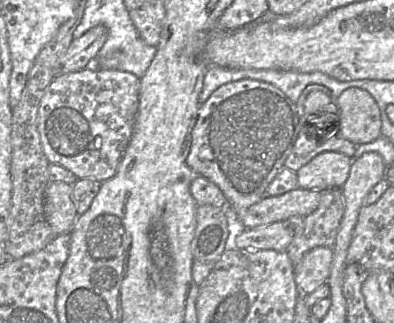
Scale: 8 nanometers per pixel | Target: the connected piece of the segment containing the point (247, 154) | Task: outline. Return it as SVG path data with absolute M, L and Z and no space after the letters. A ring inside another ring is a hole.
M242 79L217 88L199 106L197 121L192 129L192 142L186 158L193 173L204 176L223 192L227 206L238 214L266 196L266 189L292 152L299 135L296 104L276 86L258 80Z

